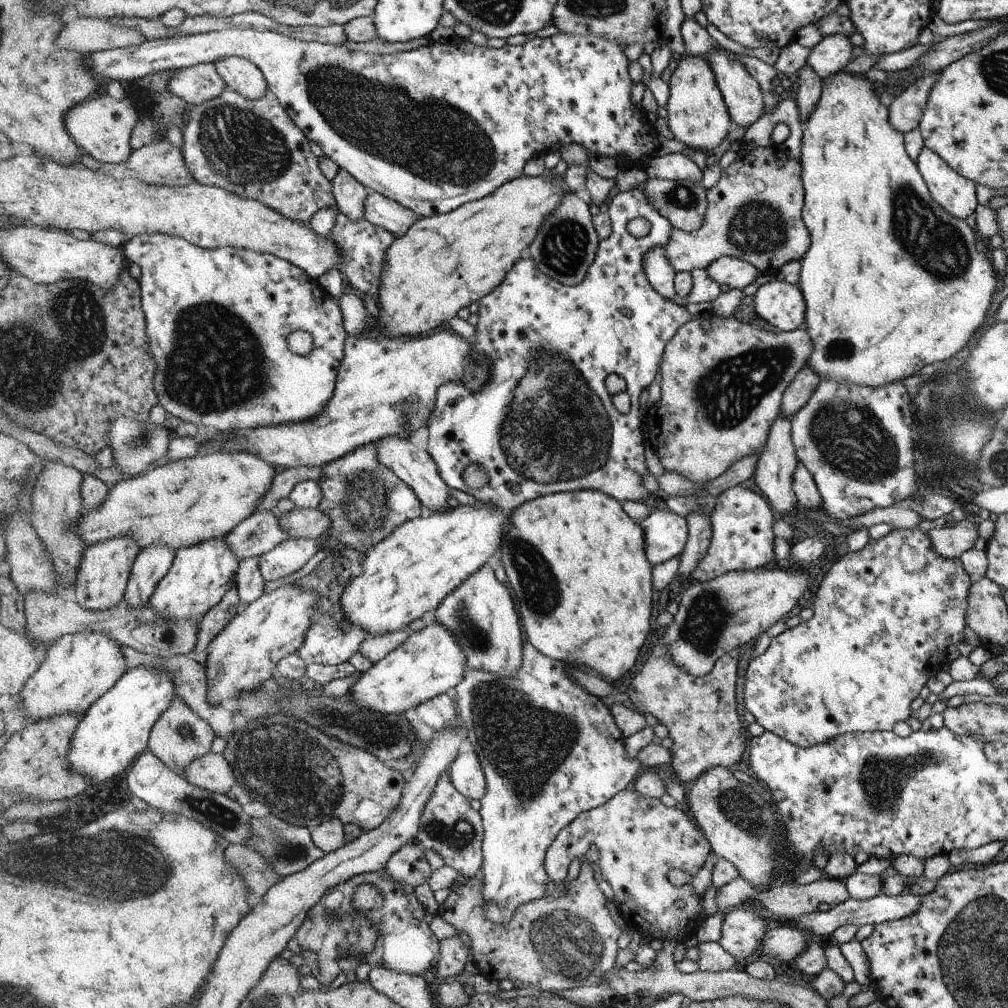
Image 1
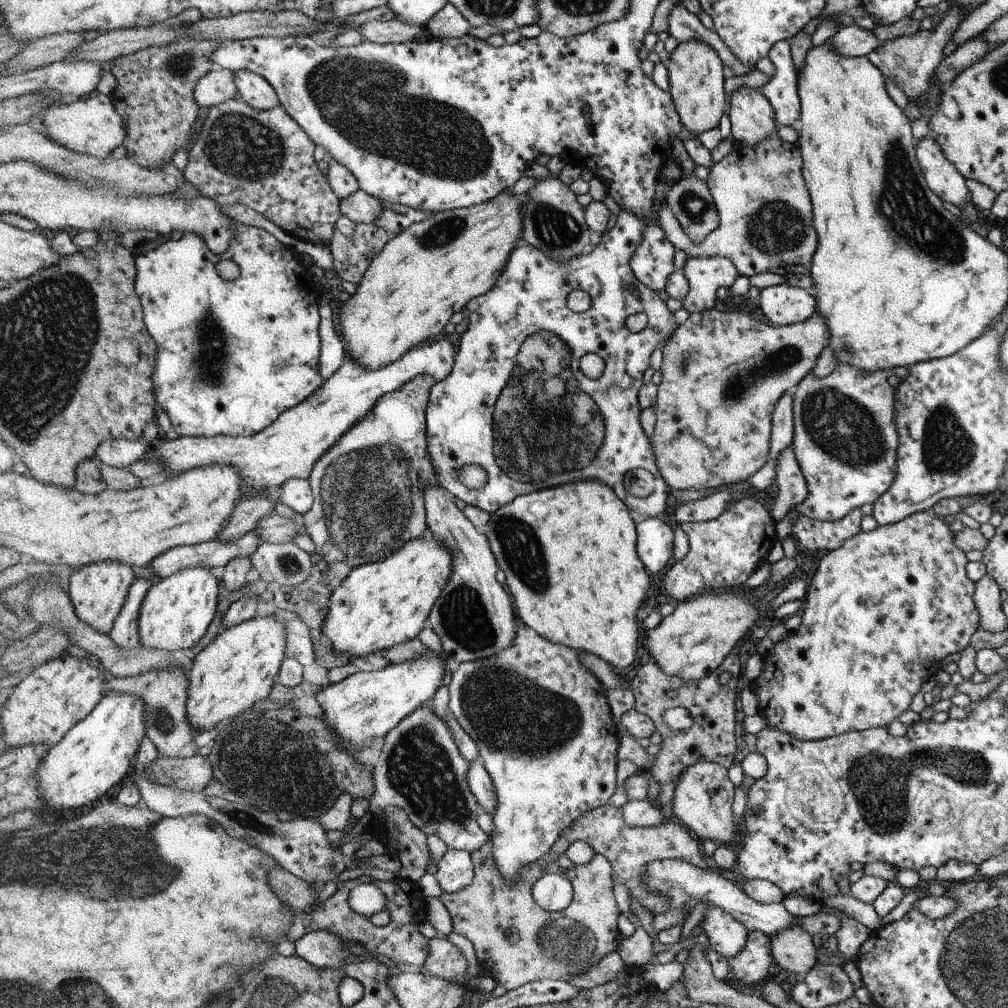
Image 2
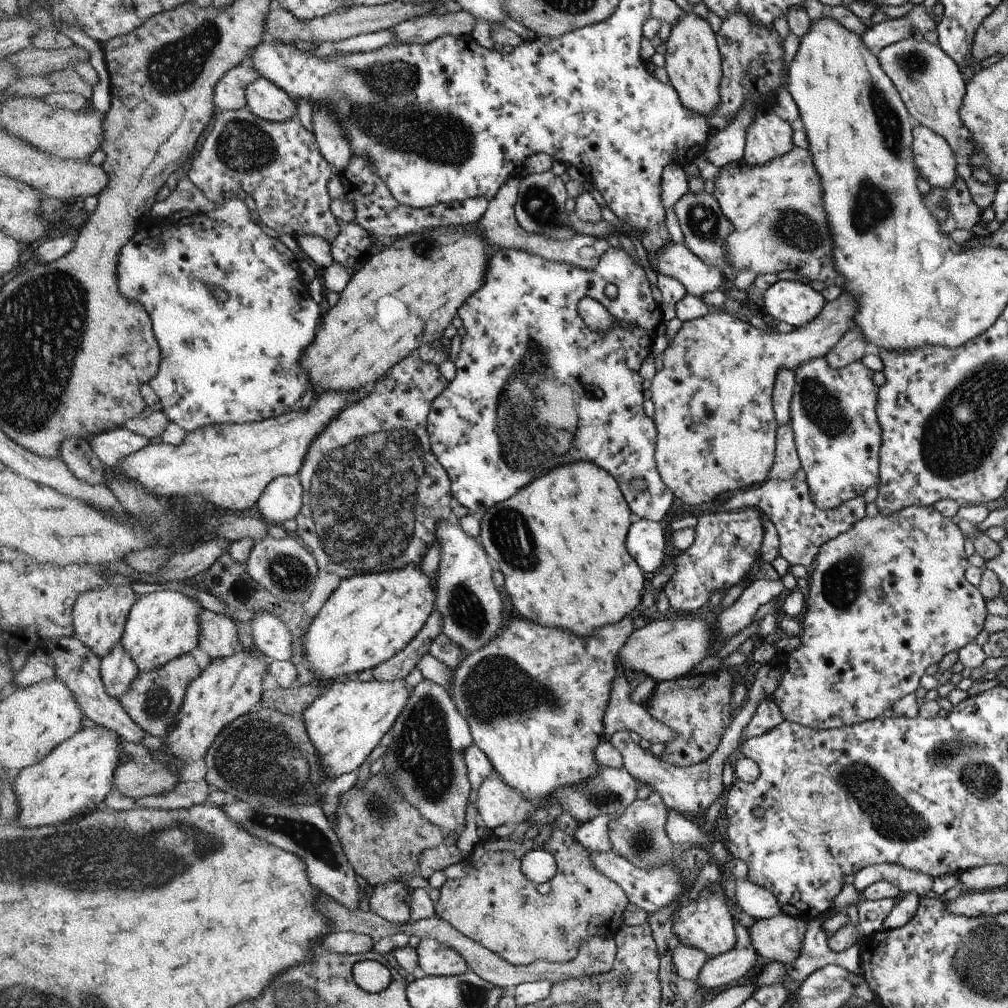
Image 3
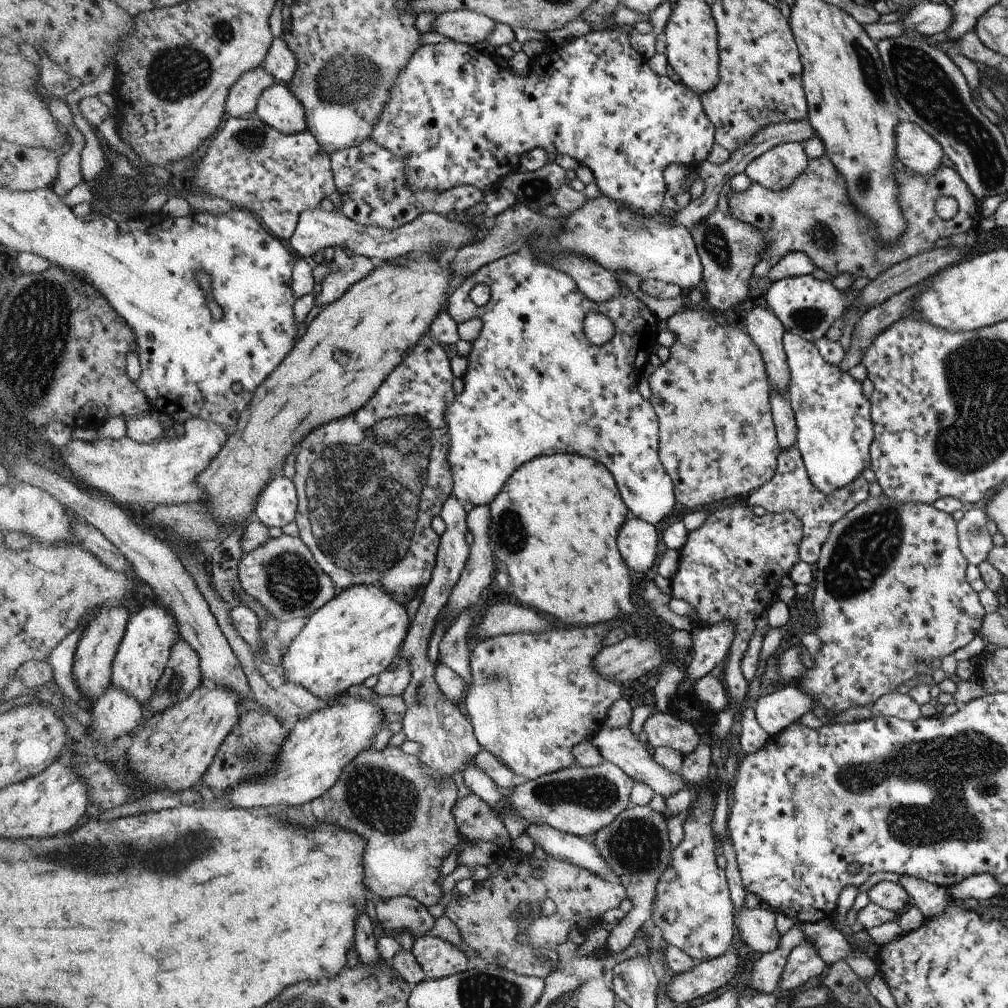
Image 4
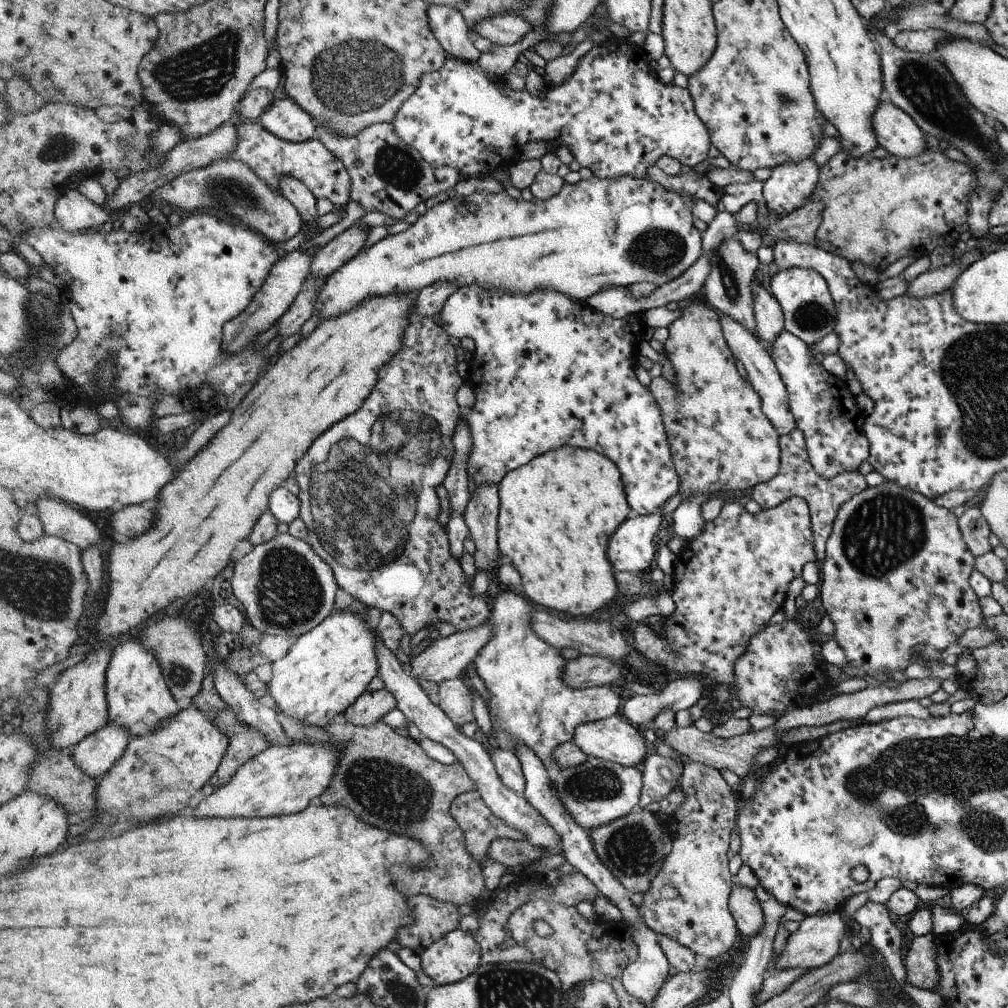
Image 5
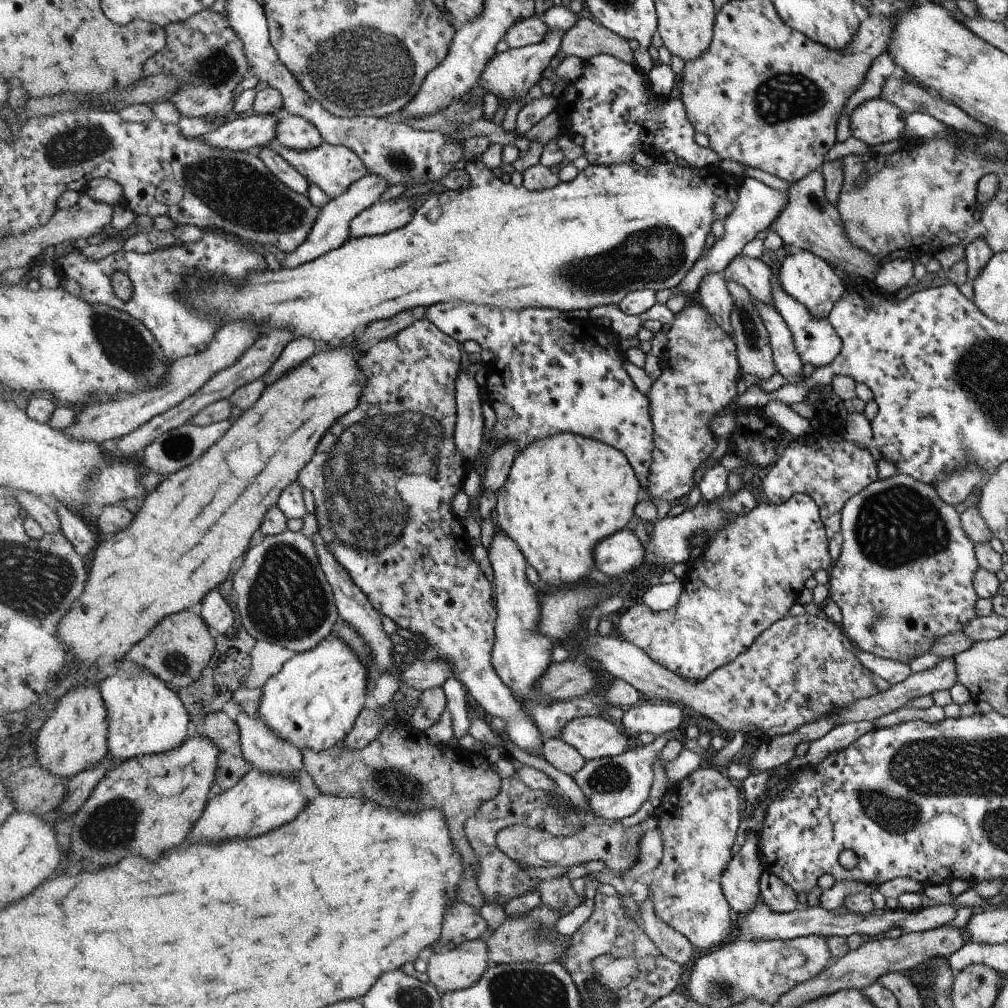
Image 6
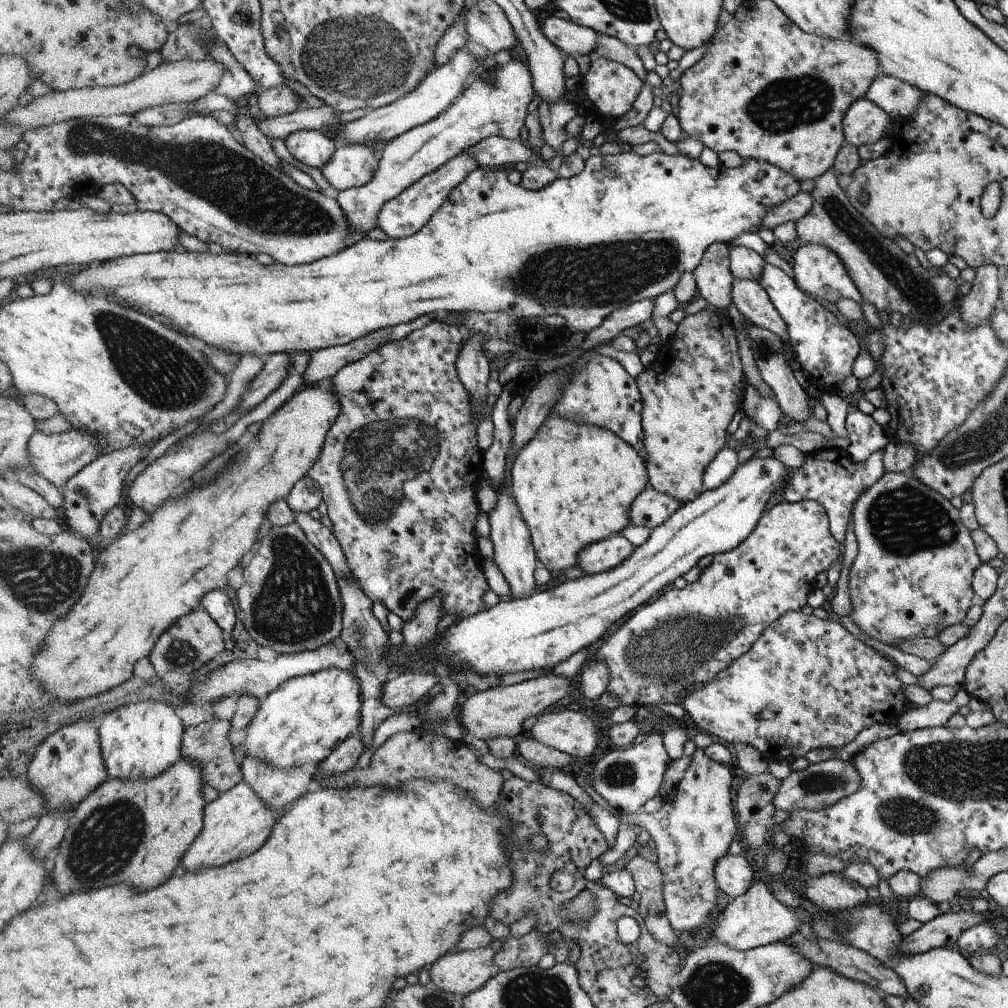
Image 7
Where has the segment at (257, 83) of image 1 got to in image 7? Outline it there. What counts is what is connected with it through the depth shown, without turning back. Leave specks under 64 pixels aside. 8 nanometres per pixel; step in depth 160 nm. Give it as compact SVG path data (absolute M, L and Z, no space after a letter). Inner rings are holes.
M322 130L298 131L285 139L290 154L302 164L322 169L335 154L337 146Z

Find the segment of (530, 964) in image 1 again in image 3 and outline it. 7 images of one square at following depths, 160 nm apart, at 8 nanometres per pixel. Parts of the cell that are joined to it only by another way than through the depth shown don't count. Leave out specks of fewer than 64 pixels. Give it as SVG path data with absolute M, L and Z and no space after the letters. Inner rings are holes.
M554 826L550 832L547 839L538 839L532 834L520 843L506 841L497 836L480 840L470 855L470 874L459 879L446 879L440 889L440 897L435 903L435 914L447 920L468 938L479 942L515 966L528 966L536 961L573 961L585 938L592 935L602 935L616 940L621 934L622 912L630 903L627 894L594 868L591 852L574 837ZM538 848L552 854L557 864L556 874L550 880L551 891L546 894L540 894L536 884L532 884L521 871L521 858L528 851Z

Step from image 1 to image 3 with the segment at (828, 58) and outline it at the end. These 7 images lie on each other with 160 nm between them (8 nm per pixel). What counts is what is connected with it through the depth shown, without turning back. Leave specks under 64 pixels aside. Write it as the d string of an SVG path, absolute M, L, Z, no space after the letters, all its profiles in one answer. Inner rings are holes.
M920 3L899 18L887 19L868 28L862 38L867 47L876 52L889 44L910 39L917 31L924 34L930 30L937 30L937 19L926 11L924 3Z

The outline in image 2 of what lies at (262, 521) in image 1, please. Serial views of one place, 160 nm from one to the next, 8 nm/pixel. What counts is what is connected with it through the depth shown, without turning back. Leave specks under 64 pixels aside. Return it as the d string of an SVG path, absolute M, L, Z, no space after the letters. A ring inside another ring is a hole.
M252 530L231 543L214 540L197 545L186 545L170 549L151 562L151 570L162 579L173 577L184 569L203 567L222 571L223 566L236 557L249 557L261 540Z

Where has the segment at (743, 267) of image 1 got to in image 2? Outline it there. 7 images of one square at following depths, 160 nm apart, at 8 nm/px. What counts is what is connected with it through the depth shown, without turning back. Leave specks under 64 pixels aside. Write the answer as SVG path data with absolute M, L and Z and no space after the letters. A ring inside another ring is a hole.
M688 257L683 267L684 276L689 282L689 291L683 300L683 308L690 313L699 313L706 309L712 309L715 306L716 290L726 286L730 289L734 284L735 278L738 278L739 272L735 266L726 257Z

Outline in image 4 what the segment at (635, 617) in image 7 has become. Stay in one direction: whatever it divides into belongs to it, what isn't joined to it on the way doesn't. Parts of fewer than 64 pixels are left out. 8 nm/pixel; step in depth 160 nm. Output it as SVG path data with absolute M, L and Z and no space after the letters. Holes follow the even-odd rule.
M732 506L732 508L727 507L723 510L718 510L716 512L712 512L712 514L707 516L707 519L704 521L703 525L700 525L696 530L688 532L688 540L685 545L680 551L678 551L678 554L680 554L680 560L678 565L678 570L676 571L676 574L671 578L671 598L672 600L675 599L682 599L685 600L692 608L694 609L694 612L696 613L696 616L698 616L698 620L700 624L698 626L694 626L694 628L700 628L700 626L704 627L711 627L718 625L721 622L728 621L733 623L733 631L735 632L734 638L732 639L727 659L725 660L725 669L722 672L721 680L724 684L724 688L726 690L726 693L730 695L730 699L732 699L732 703L737 707L740 708L742 711L742 718L741 718L741 724L742 724L742 733L739 738L739 742L741 745L741 750L745 755L756 753L760 750L762 750L768 740L770 739L770 736L768 732L766 732L756 720L755 717L755 709L752 707L744 708L744 699L746 697L746 694L748 692L749 683L746 681L746 677L743 675L742 669L741 669L741 662L744 658L744 655L746 654L746 651L749 647L750 637L752 636L752 633L755 629L755 622L756 619L759 619L760 617L764 616L764 614L767 614L768 604L770 604L770 600L778 600L778 586L780 586L780 580L784 578L784 576L788 576L790 574L790 568L792 568L799 560L799 545L803 542L803 536L804 536L804 530L803 530L803 522L799 519L799 516L796 513L786 511L781 513L766 513L763 516L757 516L756 514L752 514L751 507L748 506Z

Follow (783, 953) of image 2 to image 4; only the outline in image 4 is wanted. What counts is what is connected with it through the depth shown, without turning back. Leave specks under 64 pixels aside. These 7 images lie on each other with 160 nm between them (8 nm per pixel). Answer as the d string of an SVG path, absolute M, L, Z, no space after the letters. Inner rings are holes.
M742 907L734 911L739 938L754 952L764 954L775 949L782 934L776 928L775 914L770 909Z

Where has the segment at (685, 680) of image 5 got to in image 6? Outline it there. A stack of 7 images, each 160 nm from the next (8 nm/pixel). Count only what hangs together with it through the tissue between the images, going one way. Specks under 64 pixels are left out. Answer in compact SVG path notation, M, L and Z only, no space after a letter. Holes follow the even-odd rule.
M644 701L642 706L634 705L625 709L624 716L619 720L624 726L624 732L628 737L636 740L639 734L648 732L656 736L664 735L665 733L676 730L682 726L682 721L685 719L683 714L685 710L683 707L674 703L667 703L666 701Z

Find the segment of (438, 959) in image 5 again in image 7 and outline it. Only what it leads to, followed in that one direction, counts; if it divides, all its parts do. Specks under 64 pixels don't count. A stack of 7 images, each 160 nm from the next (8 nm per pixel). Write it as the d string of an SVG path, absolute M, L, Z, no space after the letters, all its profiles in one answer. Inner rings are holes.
M491 947L460 951L440 957L428 968L431 981L439 988L466 996L482 988L494 976Z

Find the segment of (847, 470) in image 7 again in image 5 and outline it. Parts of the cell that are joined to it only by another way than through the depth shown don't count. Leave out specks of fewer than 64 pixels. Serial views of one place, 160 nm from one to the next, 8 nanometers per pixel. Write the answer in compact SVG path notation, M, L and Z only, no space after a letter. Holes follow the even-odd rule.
M796 426L794 432L789 435L779 435L780 447L780 470L770 480L758 483L752 492L753 499L758 502L762 509L778 506L788 498L797 496L805 498L810 506L812 524L815 537L817 559L823 562L825 559L825 546L833 529L833 522L838 509L855 492L862 492L869 487L865 476L856 469L854 472L843 472L831 479L820 476L809 461L809 454L803 432Z

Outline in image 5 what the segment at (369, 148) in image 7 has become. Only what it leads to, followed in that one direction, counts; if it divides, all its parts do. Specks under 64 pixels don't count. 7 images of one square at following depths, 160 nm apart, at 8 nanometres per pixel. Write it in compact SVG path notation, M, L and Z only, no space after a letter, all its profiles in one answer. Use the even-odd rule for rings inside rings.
M246 122L237 126L239 141L234 152L227 157L248 163L256 174L263 178L271 189L279 192L279 178L282 175L290 175L301 180L316 198L328 198L332 204L338 207L345 207L351 200L352 182L351 176L342 159L338 158L328 147L317 137L303 143L286 142L284 139L273 135L261 122Z

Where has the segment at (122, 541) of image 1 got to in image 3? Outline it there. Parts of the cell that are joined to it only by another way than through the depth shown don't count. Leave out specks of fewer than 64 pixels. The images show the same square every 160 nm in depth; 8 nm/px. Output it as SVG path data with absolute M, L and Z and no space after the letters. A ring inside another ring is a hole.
M130 585L104 587L81 595L75 606L75 634L102 660L115 652L127 632L127 622L132 609L140 600Z

